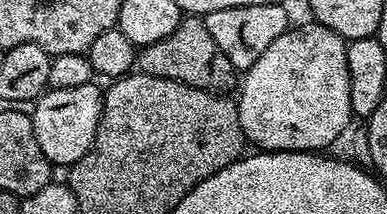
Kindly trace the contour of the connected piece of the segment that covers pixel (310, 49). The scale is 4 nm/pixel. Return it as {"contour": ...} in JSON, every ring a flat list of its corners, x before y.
{"contour":[[308,22,304,28,288,27,285,34,281,34,281,38,277,38,277,42,273,42,273,46,269,46,269,50,265,50,265,54,261,54,261,58,257,58,257,62,253,62,253,66,246,69,242,73,241,83,238,85,237,103,239,105,239,121,241,122,241,130,244,137,248,141,251,140,259,150,268,152,318,152,327,150,332,147,334,139,337,138,346,126,353,119,351,111,351,99,349,98,349,62,347,61,348,41,337,35,333,30,329,30,324,24,316,24]]}

